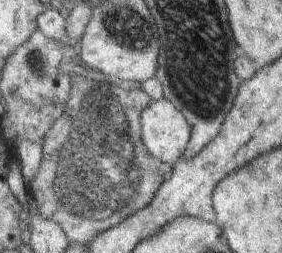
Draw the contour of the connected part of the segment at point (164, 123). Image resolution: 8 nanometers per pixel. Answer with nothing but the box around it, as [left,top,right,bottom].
[141,101,191,164]

